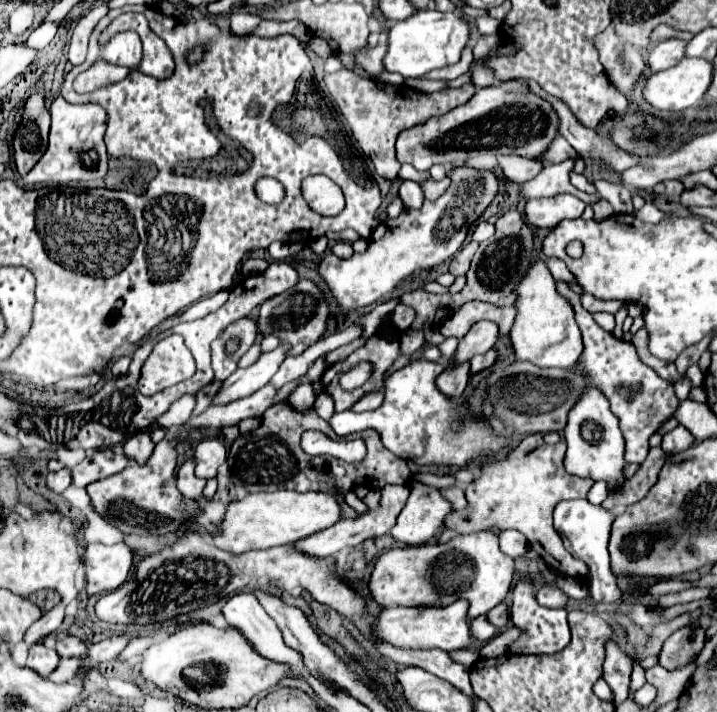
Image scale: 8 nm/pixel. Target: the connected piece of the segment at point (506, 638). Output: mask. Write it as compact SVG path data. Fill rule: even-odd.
M514 626L506 628L506 632L498 634L494 640L490 640L482 650L480 650L480 656L500 656L506 652L506 642L510 642L510 638L518 638L518 630L514 630Z

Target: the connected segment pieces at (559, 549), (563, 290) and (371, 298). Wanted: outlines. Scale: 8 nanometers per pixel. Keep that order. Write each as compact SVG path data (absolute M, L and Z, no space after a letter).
M530 434L502 460L484 462L480 466L480 476L466 488L466 512L448 514L446 528L456 530L458 534L470 534L488 528L518 530L528 538L530 546L536 546L536 552L558 574L586 580L590 576L590 570L582 560L576 560L570 552L566 552L560 534L552 526L552 512L560 500L586 498L594 480L568 474L562 466L564 452L564 440L548 446L540 434Z
M558 282L558 292L572 304L576 312L578 326L584 338L584 354L582 354L582 368L590 376L592 384L604 390L606 398L610 400L612 414L620 420L620 430L626 440L626 462L644 462L648 452L648 438L658 432L660 424L672 417L680 400L677 398L670 382L662 380L654 370L640 362L634 346L630 342L616 340L610 332L602 330L594 320L592 314L580 304L580 294L572 292L566 282Z
M454 168L448 172L448 176L452 178L452 184L448 192L438 198L438 202L426 200L420 210L404 210L396 220L388 218L378 224L368 240L368 250L364 254L354 254L348 260L326 254L320 260L318 274L342 310L374 304L416 270L434 268L458 252L470 226L474 226L474 222L496 198L498 180L494 172L480 172L470 168Z

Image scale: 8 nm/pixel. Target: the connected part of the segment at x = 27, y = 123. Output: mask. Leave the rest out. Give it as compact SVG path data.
M44 90L28 98L26 112L14 136L14 158L20 176L26 176L34 164L42 158L48 146L50 132L50 114L44 106Z

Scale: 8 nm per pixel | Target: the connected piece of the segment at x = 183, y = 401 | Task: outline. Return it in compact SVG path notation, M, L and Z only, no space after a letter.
M184 394L180 396L162 418L158 418L158 424L162 428L172 428L172 426L182 426L190 420L192 410L196 406L196 394Z

